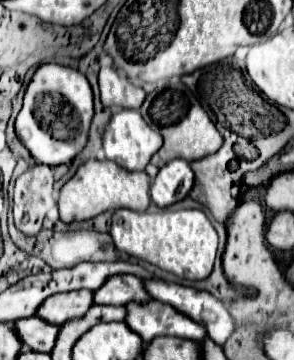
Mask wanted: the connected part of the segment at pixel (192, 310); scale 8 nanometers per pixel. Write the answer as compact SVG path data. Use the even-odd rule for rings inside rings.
M147 278L143 280L143 288L147 290L147 294L163 304L173 306L175 310L183 312L185 316L189 316L193 322L197 322L199 326L203 326L207 330L207 336L215 342L215 344L223 344L229 334L235 330L235 322L229 316L225 304L221 300L217 300L215 296L203 292L203 290L195 290L191 286L183 286L183 284L175 284L175 282L165 282L165 280L155 280L155 278Z

